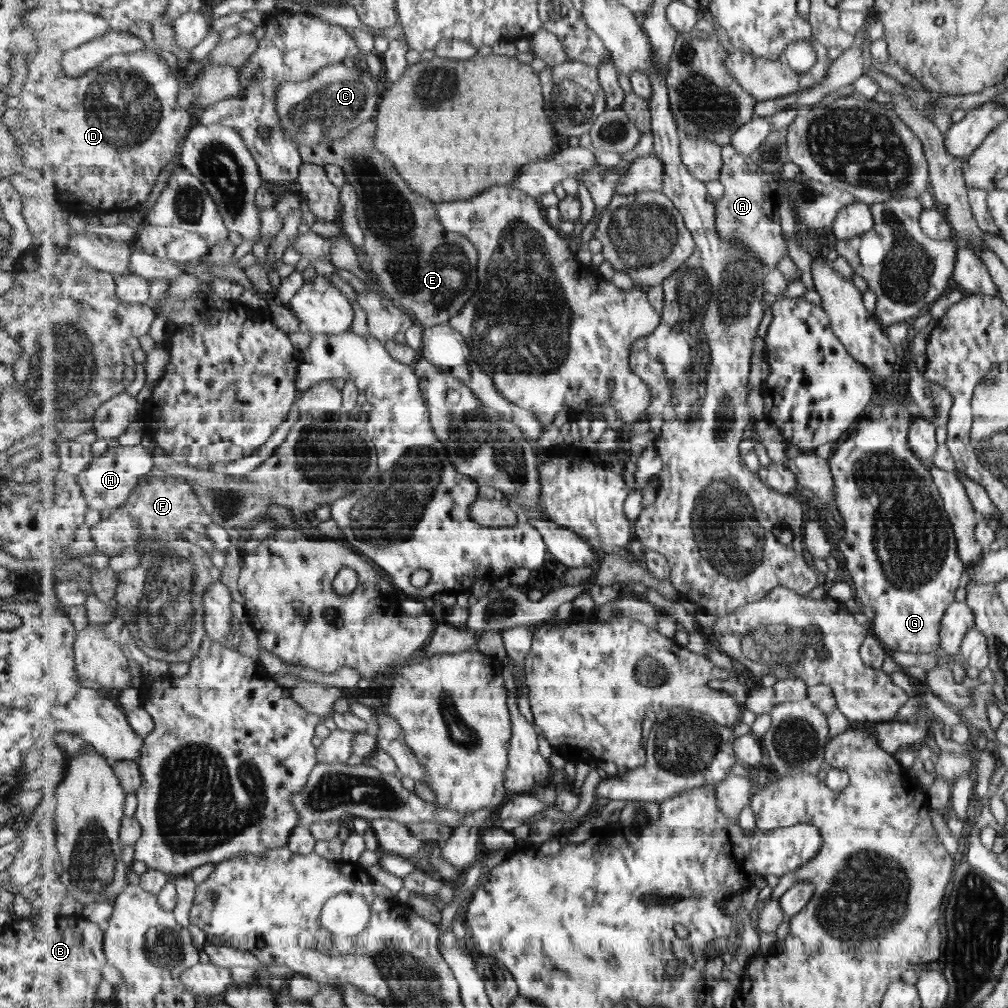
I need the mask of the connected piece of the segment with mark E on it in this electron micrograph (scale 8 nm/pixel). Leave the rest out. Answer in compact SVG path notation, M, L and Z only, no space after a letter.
M375 119L363 121L347 135L335 139L325 135L313 145L301 145L300 152L305 163L321 166L341 166L346 180L351 180L358 195L358 218L365 232L366 250L372 273L389 299L413 314L415 320L426 327L449 323L457 316L467 302L477 293L479 286L479 251L474 242L463 234L450 232L439 221L437 205L427 196L414 192L411 185L397 172L395 163L375 147Z

